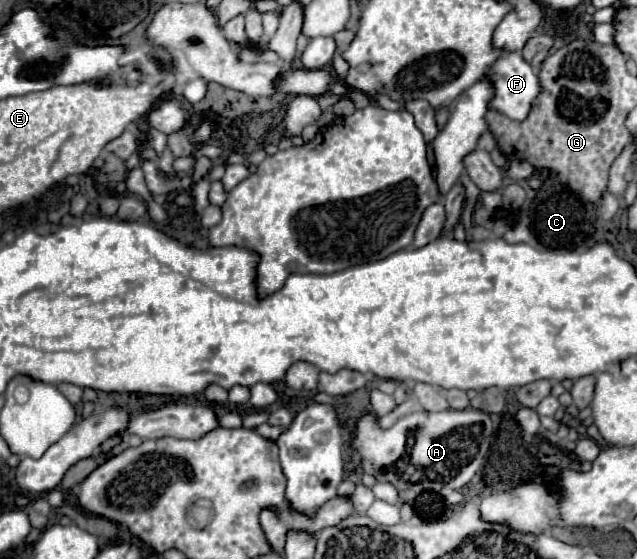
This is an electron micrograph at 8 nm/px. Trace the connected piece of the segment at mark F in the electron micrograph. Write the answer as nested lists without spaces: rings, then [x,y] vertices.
[[[509,52],[497,58],[487,72],[495,84],[495,98],[491,108],[503,112],[511,120],[525,120],[537,94],[541,94],[541,80],[535,68],[523,60],[521,54]]]

